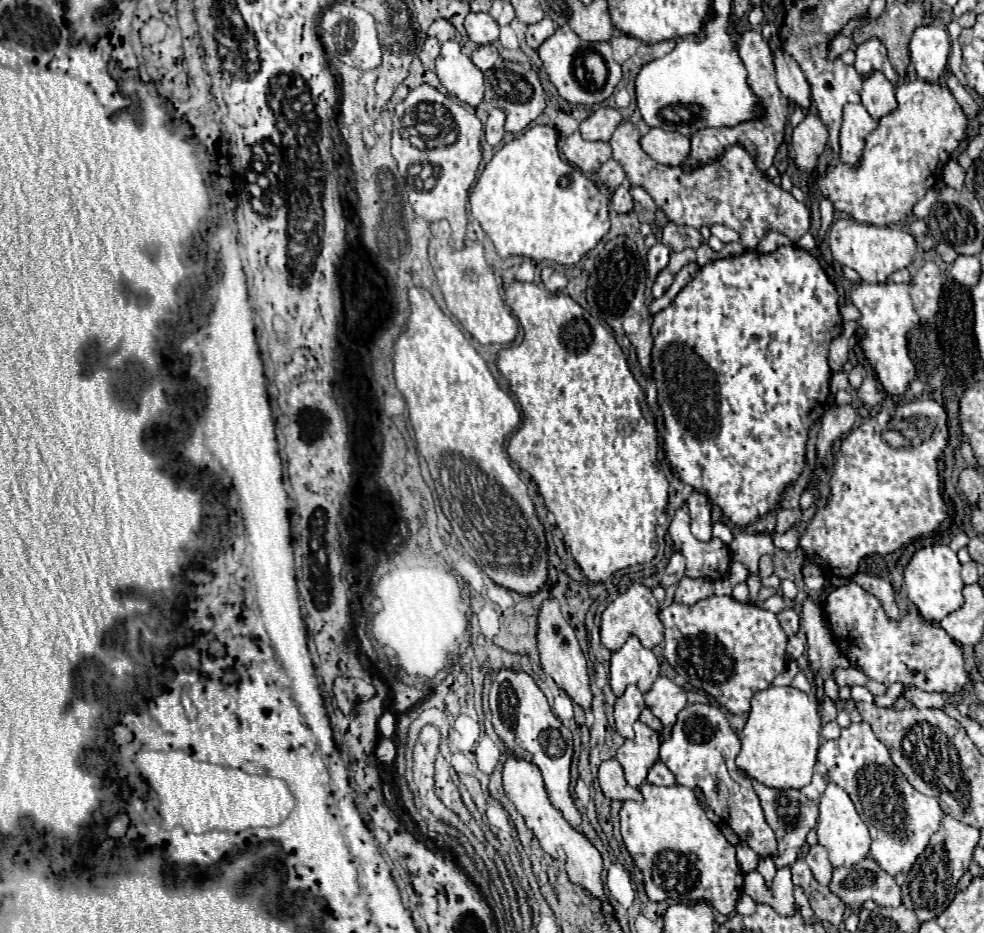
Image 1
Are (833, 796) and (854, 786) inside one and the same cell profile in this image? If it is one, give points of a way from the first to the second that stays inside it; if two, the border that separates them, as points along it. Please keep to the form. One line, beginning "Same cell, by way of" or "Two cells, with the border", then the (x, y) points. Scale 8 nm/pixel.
Two cells, with the border (831, 782), (836, 783), (838, 787), (841, 787), (848, 793), (856, 806), (856, 811), (862, 817), (862, 821), (868, 826), (871, 837), (869, 856)

